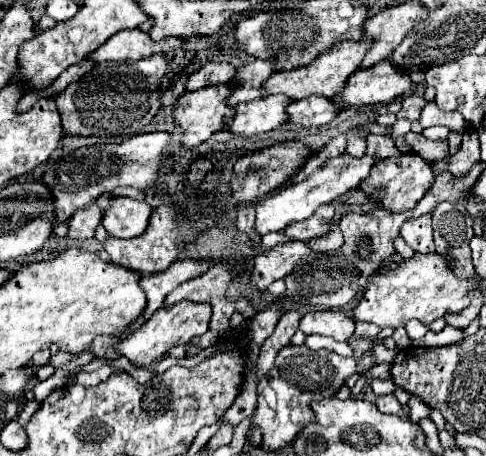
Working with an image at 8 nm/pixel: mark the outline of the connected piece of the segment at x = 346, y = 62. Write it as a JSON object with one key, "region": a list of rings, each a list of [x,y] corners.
{"region":[[[368,39],[340,41],[332,49],[322,53],[310,65],[304,65],[304,67],[298,67],[298,69],[292,69],[292,71],[274,73],[268,81],[264,81],[264,89],[268,91],[268,95],[282,93],[282,95],[290,97],[290,101],[298,101],[298,99],[310,97],[310,95],[334,97],[336,93],[340,93],[340,89],[344,89],[344,81],[348,79],[348,75],[354,73],[356,69],[360,69],[360,63],[362,63],[362,59],[364,59],[364,55],[370,47],[372,47],[372,41],[368,41]]]}

